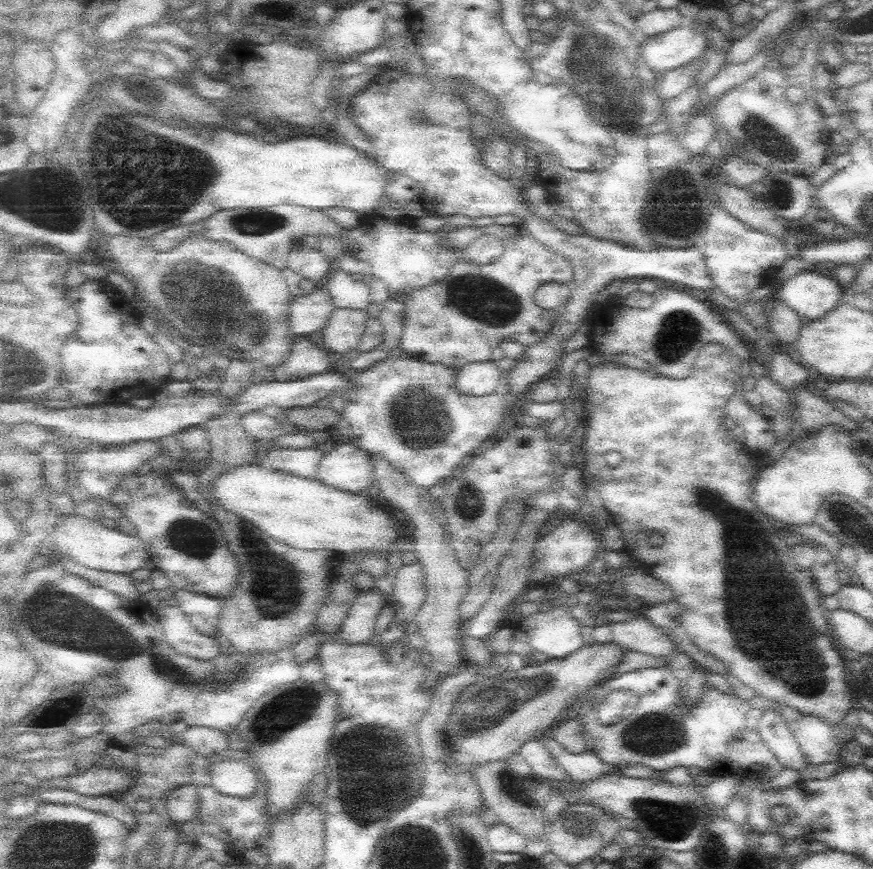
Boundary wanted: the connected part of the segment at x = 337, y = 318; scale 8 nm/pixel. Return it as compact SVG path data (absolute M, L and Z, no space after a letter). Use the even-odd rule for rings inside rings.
M335 309L322 330L322 346L339 358L357 349L366 328L368 313L367 309Z

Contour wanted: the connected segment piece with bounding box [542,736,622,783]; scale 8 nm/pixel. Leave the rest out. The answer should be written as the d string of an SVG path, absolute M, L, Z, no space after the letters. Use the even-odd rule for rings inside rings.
M554 737L542 738L546 748L552 752L552 756L556 758L556 762L568 772L569 776L574 780L586 783L586 781L592 781L602 777L602 775L608 775L610 773L620 774L620 768L618 765L608 764L604 760L594 753L592 750L584 751L582 754L572 754L568 752L560 742Z

